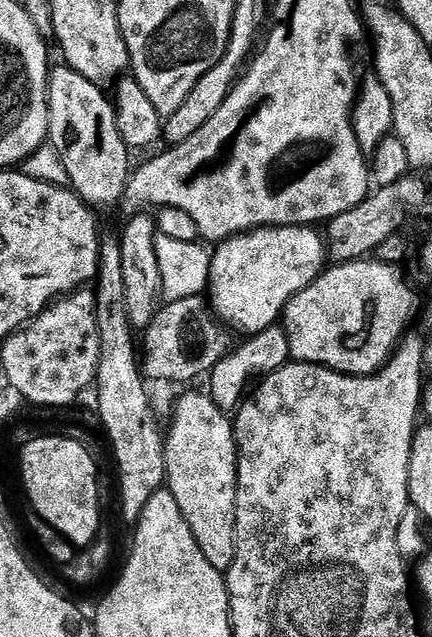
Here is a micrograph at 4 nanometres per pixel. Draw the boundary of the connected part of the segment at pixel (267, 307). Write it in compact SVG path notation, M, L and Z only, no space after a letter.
M314 225L261 226L218 243L210 255L209 306L214 317L232 331L244 330L247 336L276 325L289 299L325 269L327 243L315 230Z

